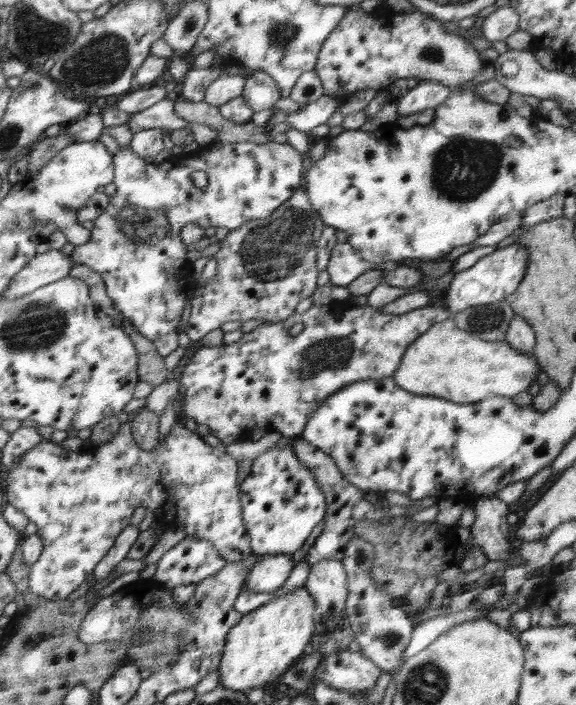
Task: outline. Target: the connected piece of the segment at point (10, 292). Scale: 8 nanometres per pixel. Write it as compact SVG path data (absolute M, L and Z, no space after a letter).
M51 249L46 254L39 254L32 259L28 266L12 279L4 298L24 298L42 290L59 280L70 278L70 272L75 265L72 256L68 256L60 249Z

